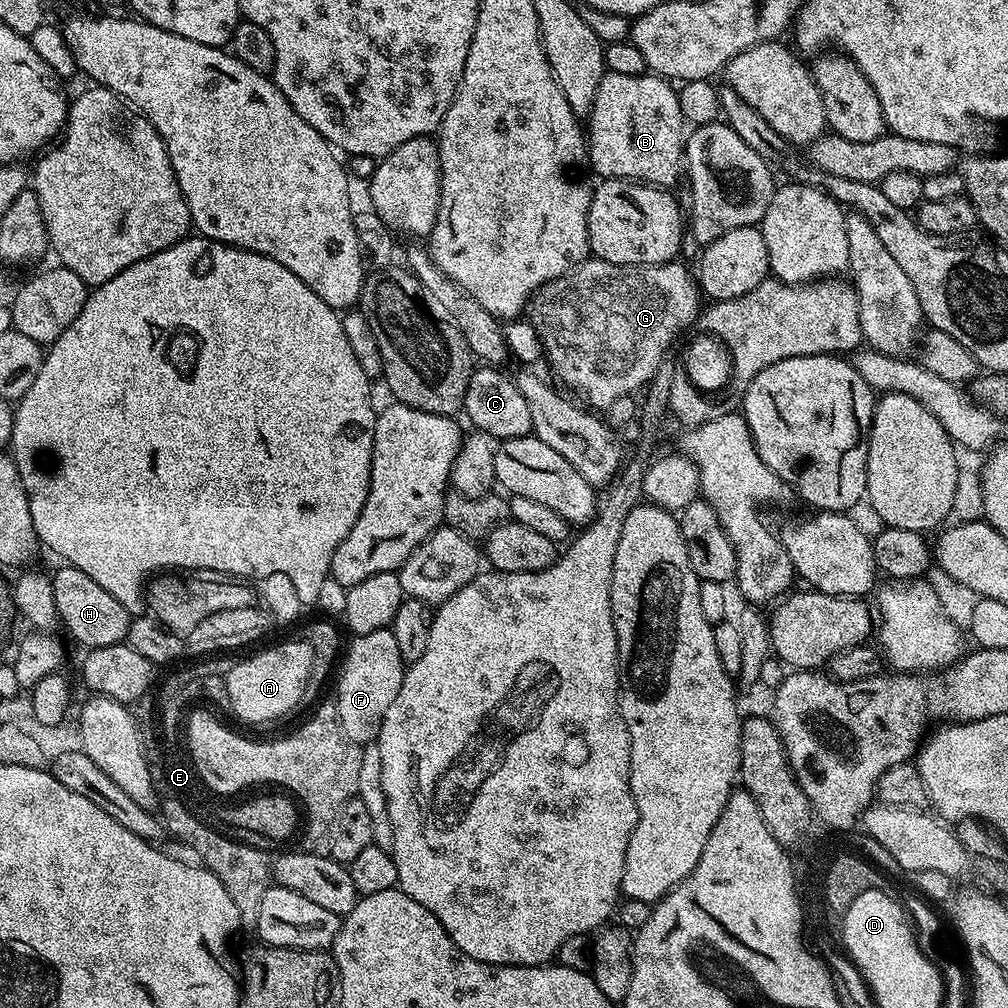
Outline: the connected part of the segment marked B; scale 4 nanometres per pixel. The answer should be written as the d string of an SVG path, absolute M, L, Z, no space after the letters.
M605 71L587 120L586 156L590 161L590 168L592 164L593 170L597 172L597 177L609 180L634 180L666 189L671 189L672 183L679 176L681 179L682 165L685 163L686 125L677 89L665 77L655 74L631 76Z

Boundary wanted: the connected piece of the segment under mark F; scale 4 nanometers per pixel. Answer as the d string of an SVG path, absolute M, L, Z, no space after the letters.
M391 627L383 628L382 630L374 630L374 634L362 634L361 636L352 636L350 642L352 645L347 648L343 653L342 662L344 665L340 668L340 677L336 680L336 704L334 703L334 711L336 718L340 722L340 731L344 733L344 737L353 744L359 744L361 746L373 743L379 737L380 727L382 726L382 718L386 718L386 710L390 710L390 702L394 702L394 698L398 698L398 690L402 690L402 678L406 671L406 665L402 654L398 654L398 642L394 639Z

